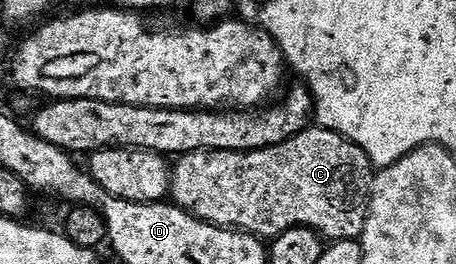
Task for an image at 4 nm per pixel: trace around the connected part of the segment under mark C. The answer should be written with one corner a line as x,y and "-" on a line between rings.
314,125
283,143
255,151
194,151
191,155
181,156
172,167
169,198
189,215
206,223
245,231
266,241
293,227
312,229
326,241
357,240
366,224
370,185
375,174
364,149
335,131

